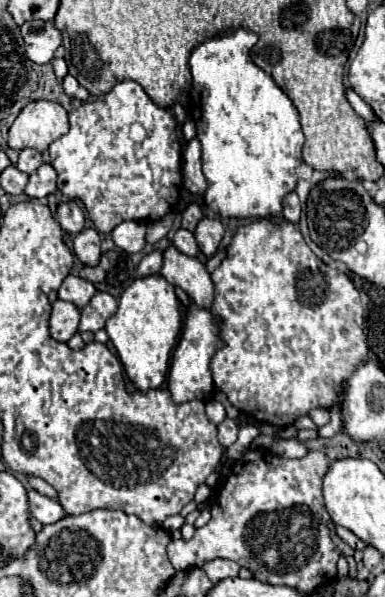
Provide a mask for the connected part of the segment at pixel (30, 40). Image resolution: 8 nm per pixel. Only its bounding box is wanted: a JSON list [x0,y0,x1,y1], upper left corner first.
[22,21,62,65]

